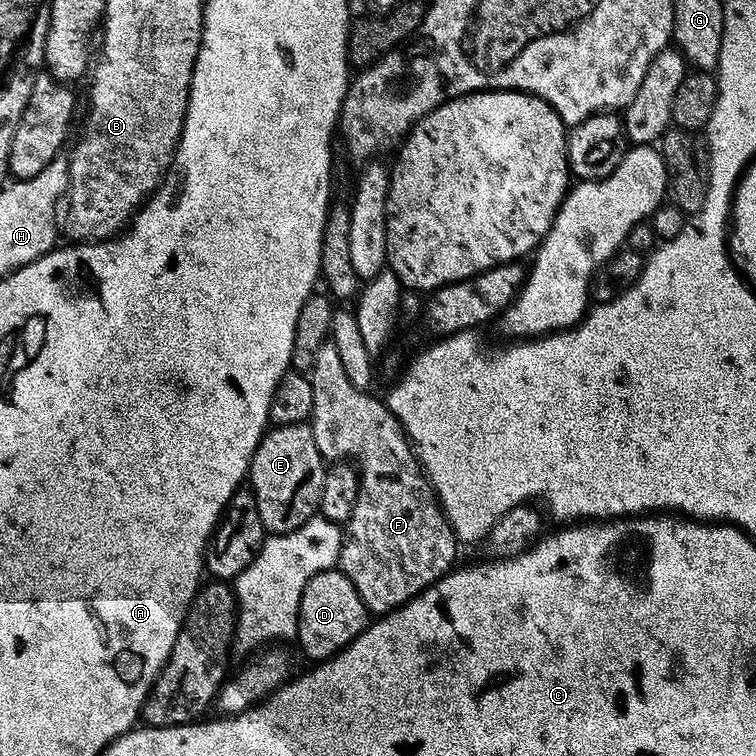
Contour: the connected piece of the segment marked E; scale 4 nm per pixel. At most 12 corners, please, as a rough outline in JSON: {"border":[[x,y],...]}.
{"border":[[307,423],[272,426],[252,455],[265,533],[319,513],[325,458]]}

